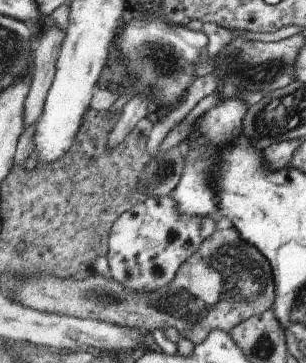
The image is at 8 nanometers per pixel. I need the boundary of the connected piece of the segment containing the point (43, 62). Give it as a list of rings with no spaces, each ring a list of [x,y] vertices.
[[[54,25],[50,31],[44,33],[44,37],[36,45],[36,65],[34,65],[36,77],[34,77],[32,93],[26,103],[28,127],[36,125],[44,115],[46,101],[48,101],[50,89],[54,85],[56,73],[58,73],[58,61],[60,61],[60,53],[62,53],[62,45],[64,45],[66,37],[68,37],[68,31]]]

